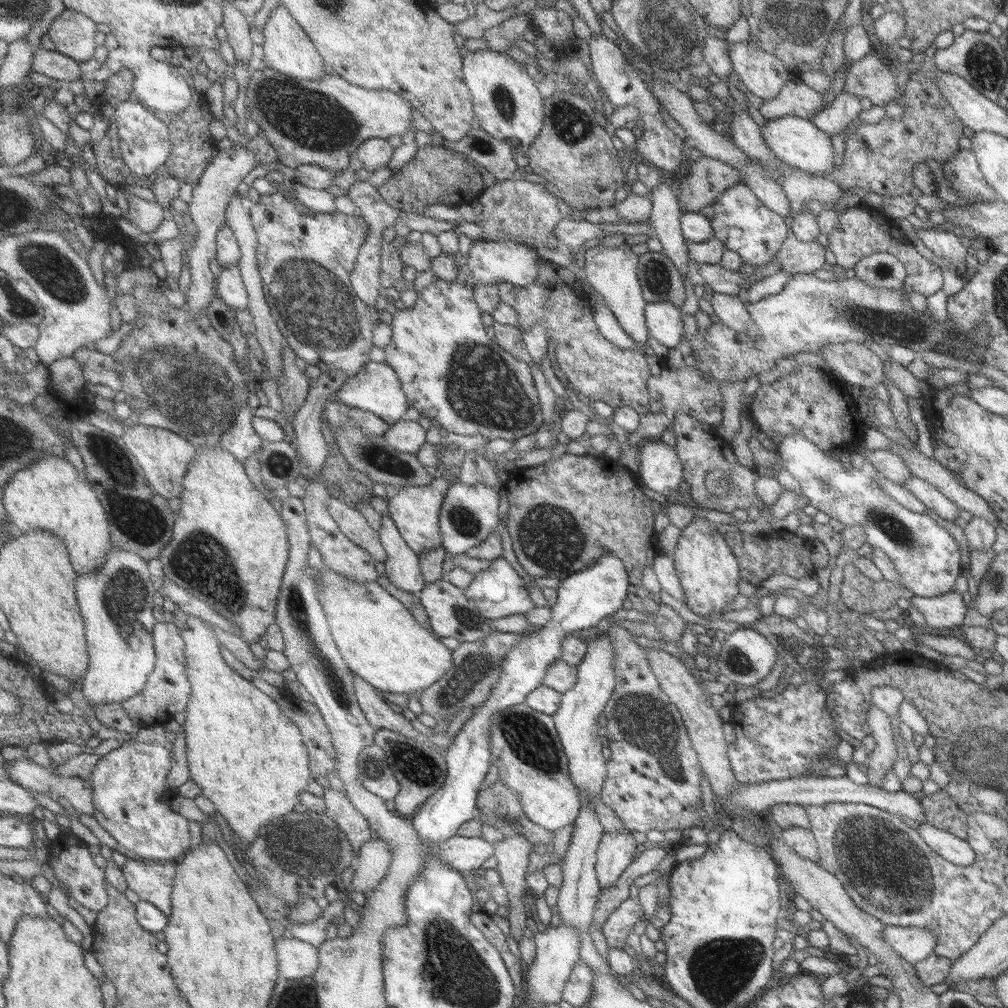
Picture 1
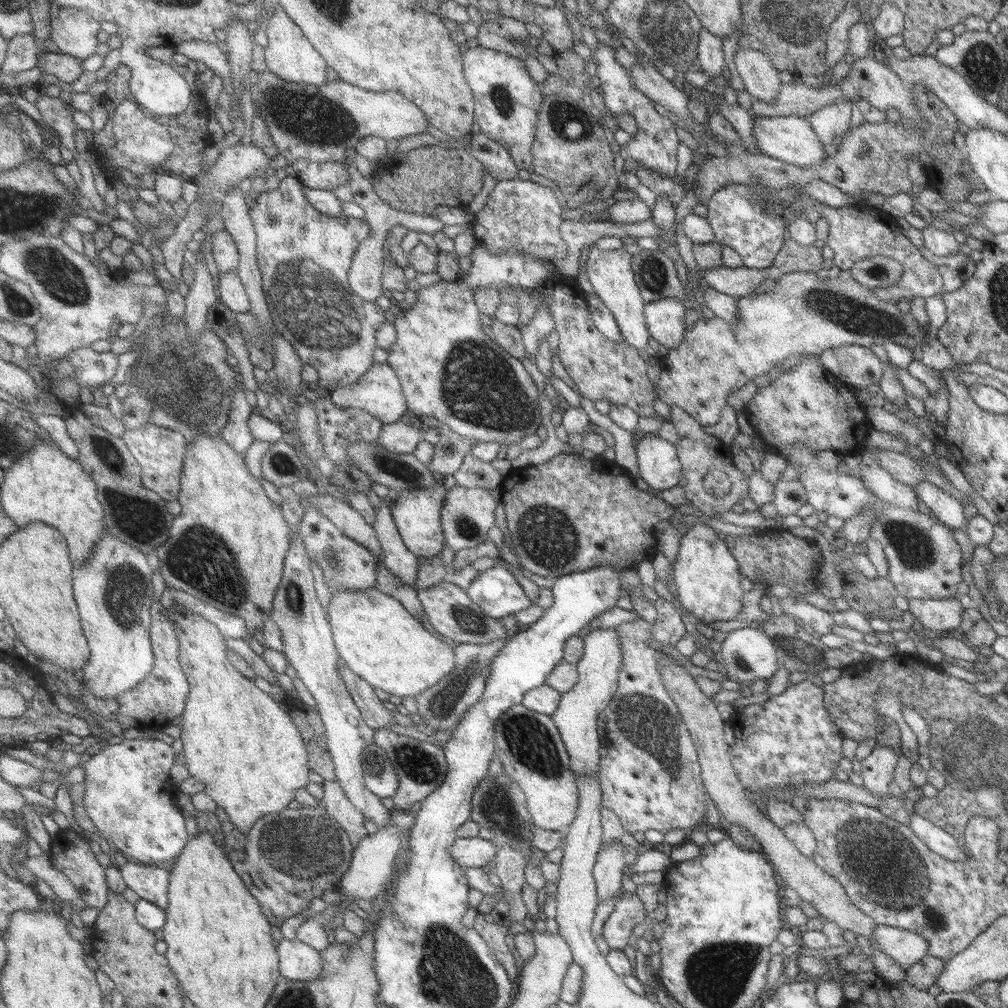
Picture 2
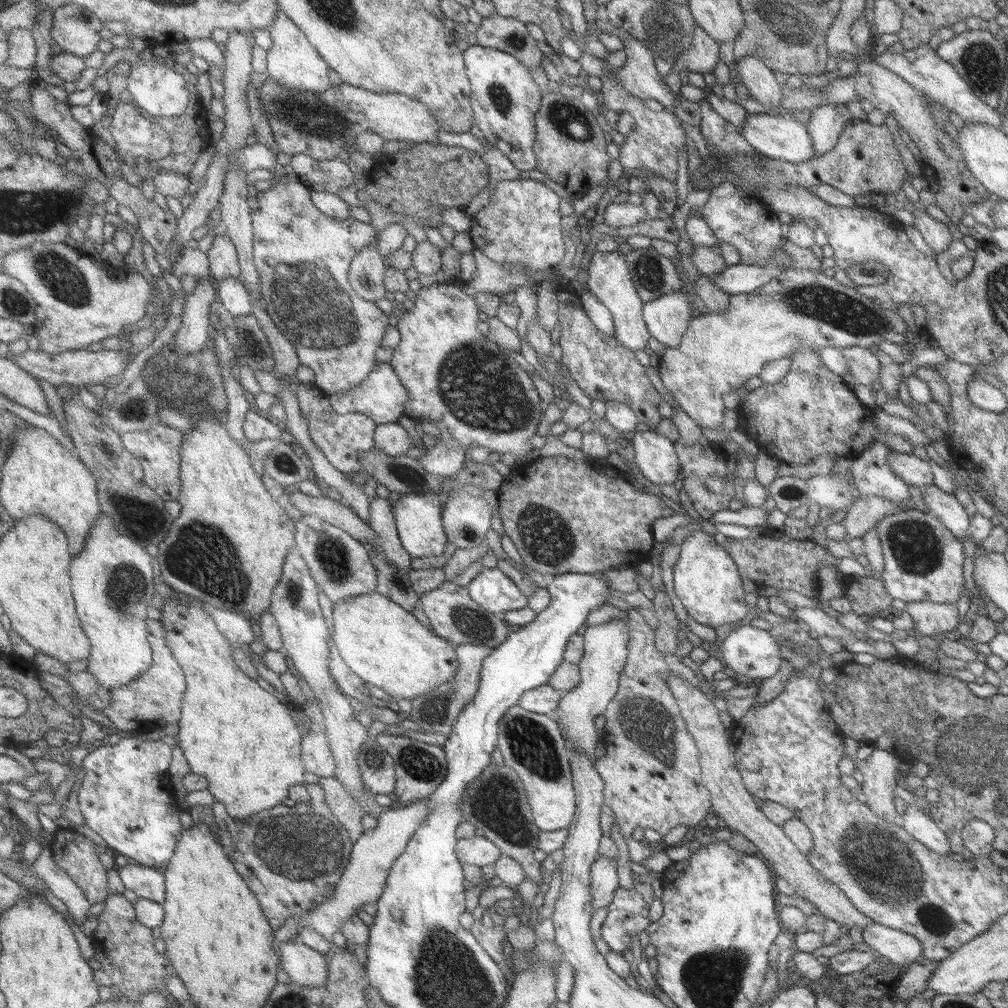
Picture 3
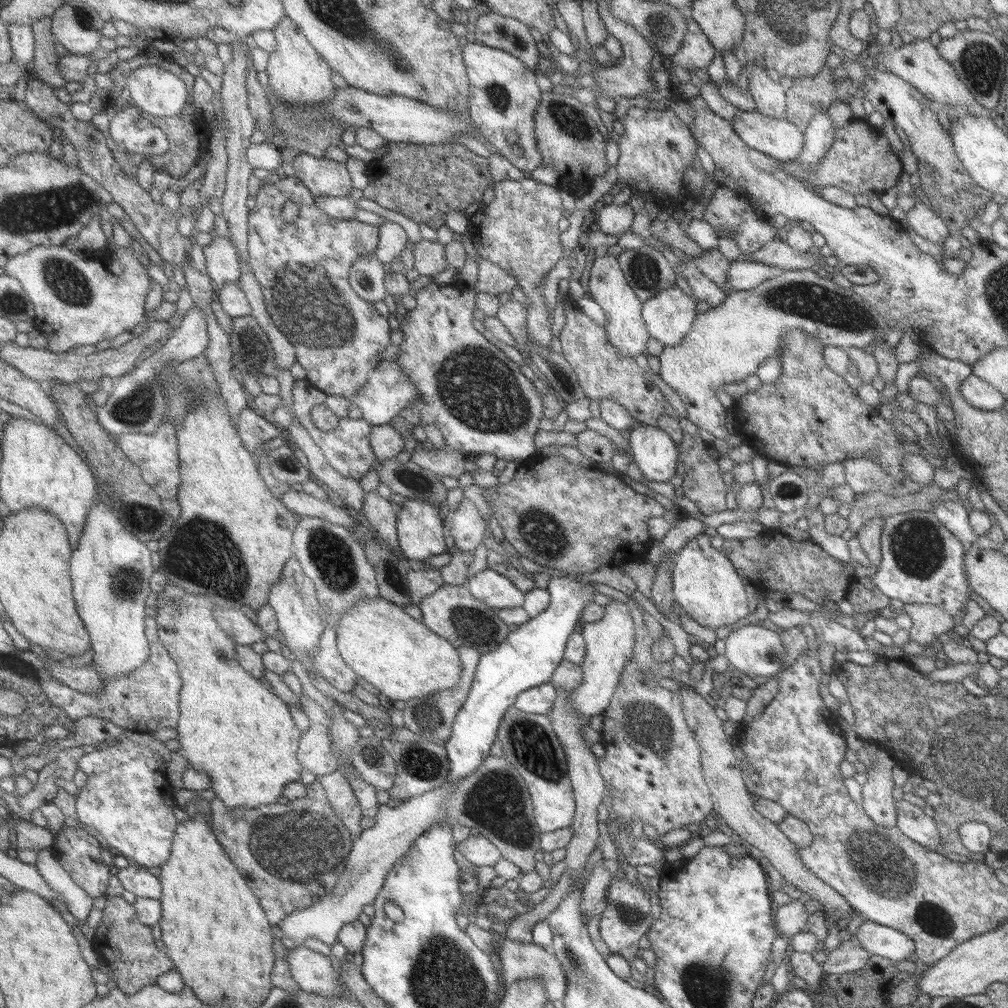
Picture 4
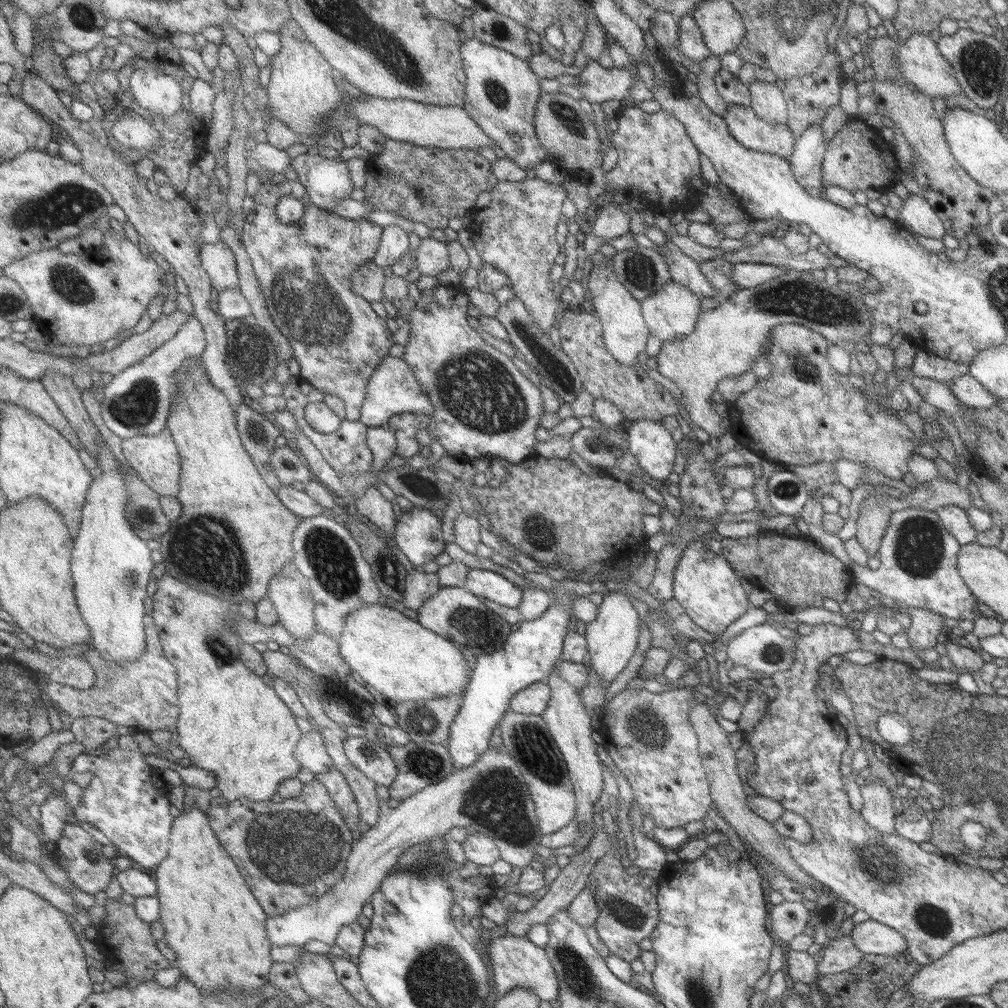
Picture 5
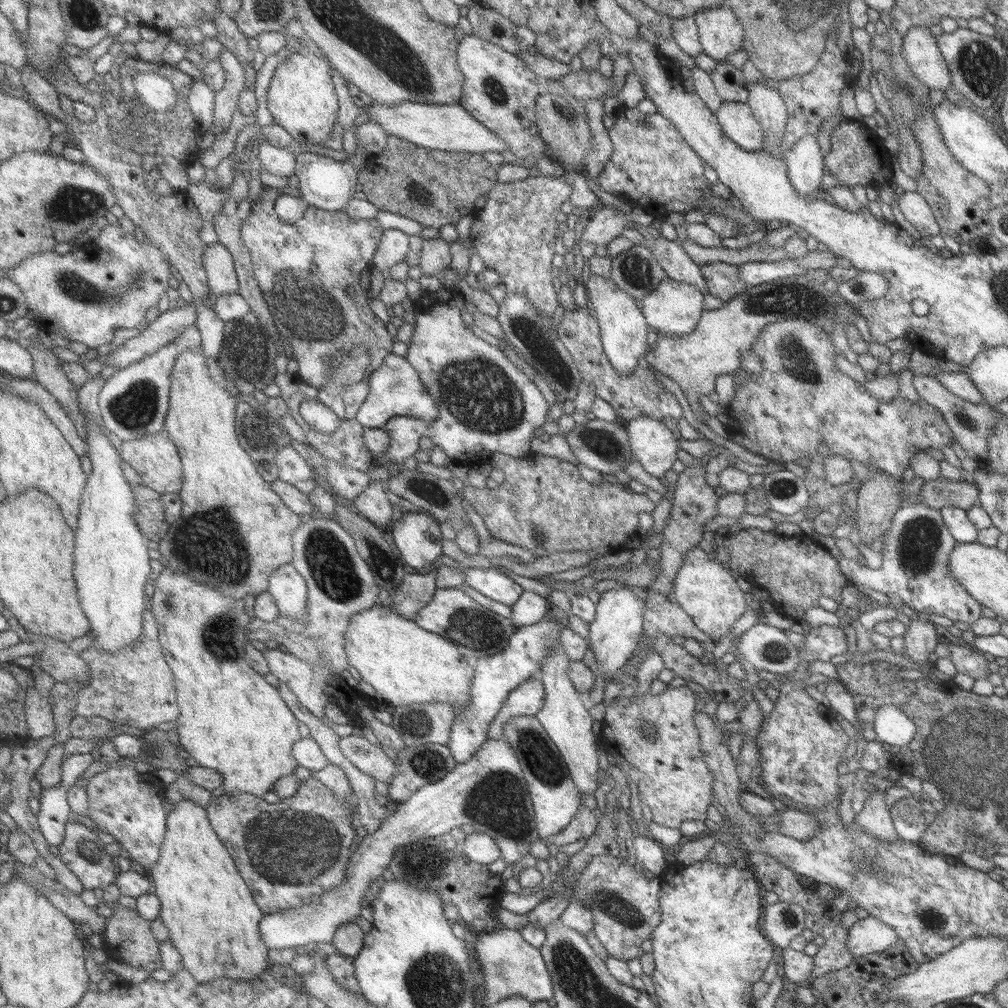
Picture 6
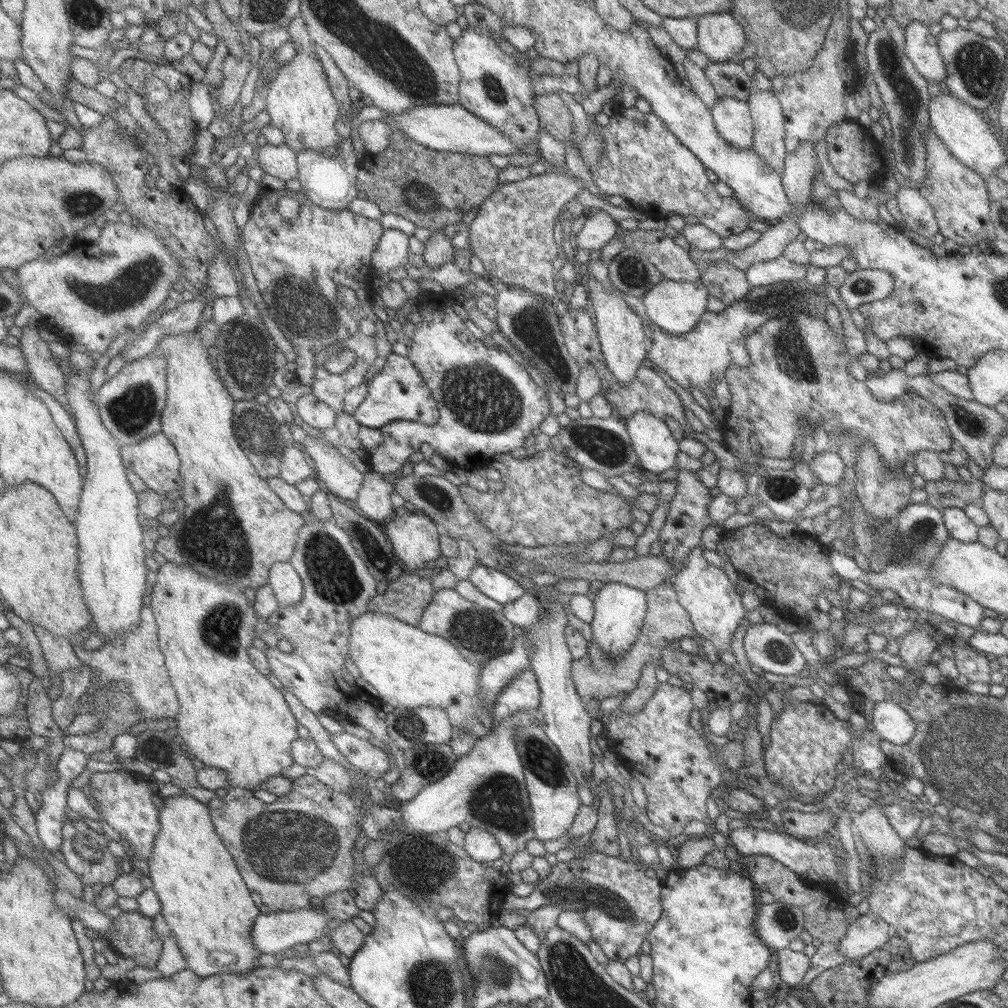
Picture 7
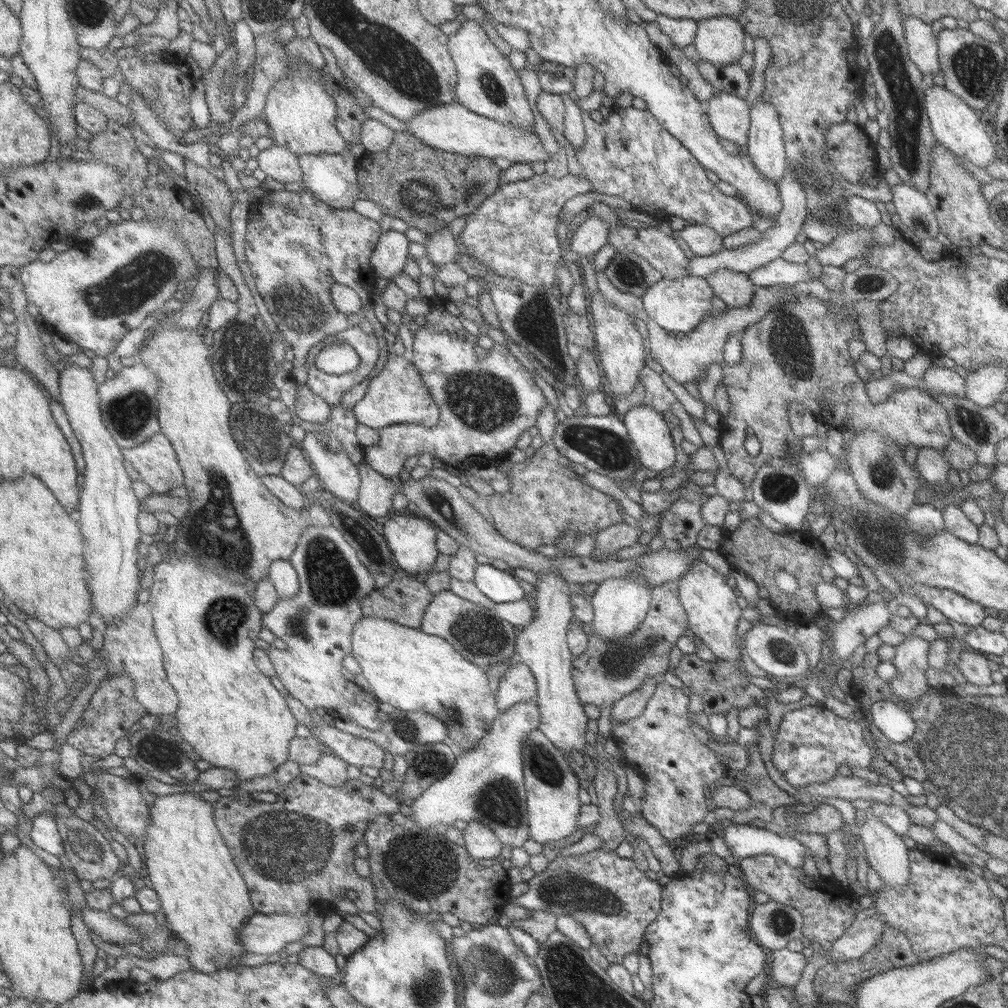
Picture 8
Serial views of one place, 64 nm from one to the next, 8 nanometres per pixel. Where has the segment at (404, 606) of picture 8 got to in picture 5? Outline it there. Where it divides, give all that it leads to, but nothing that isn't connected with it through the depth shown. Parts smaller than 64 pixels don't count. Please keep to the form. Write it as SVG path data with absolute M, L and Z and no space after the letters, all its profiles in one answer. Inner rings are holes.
M416 569L406 578L406 591L401 603L411 610L418 611L442 587L438 573L424 573Z

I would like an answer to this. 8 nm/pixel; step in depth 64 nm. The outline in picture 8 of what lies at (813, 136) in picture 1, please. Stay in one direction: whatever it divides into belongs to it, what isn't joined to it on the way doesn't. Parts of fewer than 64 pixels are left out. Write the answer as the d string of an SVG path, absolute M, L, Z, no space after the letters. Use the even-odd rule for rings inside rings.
M715 92L704 103L706 115L713 132L718 138L728 140L741 149L747 142L750 121L748 107L749 105L744 99L726 92Z

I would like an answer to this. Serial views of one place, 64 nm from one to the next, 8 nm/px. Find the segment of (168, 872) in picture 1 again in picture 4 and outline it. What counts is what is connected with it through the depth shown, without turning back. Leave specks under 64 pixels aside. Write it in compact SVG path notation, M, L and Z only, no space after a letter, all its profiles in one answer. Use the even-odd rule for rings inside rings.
M129 865L116 872L125 890L132 892L135 896L141 898L155 898L157 900L162 899L162 878L160 875L155 876L153 870L139 865Z

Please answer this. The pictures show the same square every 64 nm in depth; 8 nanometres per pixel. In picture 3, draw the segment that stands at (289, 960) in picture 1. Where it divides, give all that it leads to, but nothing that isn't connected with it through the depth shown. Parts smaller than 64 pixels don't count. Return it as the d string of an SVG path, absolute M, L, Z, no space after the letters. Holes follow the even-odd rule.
M299 939L278 944L282 969L290 982L306 987L322 987L329 978L329 965L325 954L313 950Z

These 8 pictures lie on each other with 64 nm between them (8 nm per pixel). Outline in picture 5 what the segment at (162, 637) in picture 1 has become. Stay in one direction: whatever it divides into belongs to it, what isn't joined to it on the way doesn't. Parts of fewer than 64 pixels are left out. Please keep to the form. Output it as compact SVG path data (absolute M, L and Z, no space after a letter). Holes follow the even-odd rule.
M147 615L147 650L141 658L124 664L107 664L101 657L91 658L97 668L97 683L91 690L77 690L50 681L44 692L50 705L65 712L69 720L95 716L105 718L118 726L127 726L139 733L163 731L178 724L179 686L177 667L167 658L154 618Z

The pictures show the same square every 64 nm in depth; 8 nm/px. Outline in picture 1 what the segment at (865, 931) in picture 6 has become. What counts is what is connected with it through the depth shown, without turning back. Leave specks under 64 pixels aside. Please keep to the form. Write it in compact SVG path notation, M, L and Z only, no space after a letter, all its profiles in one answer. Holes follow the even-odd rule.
M884 925L882 937L907 964L914 964L930 955L936 945L935 937L924 928Z

